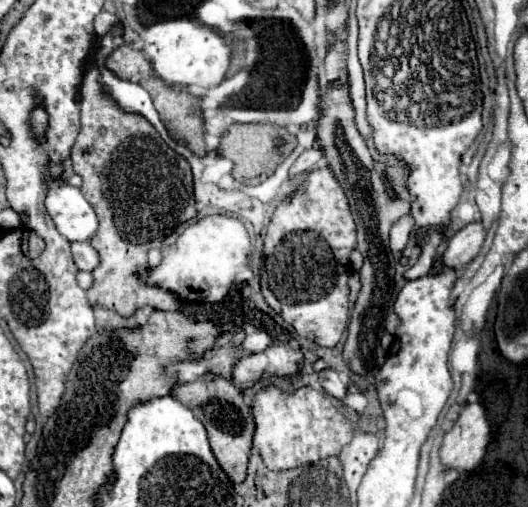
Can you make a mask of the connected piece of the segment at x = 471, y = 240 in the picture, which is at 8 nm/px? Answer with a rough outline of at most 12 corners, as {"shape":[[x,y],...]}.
{"shape":[[466,225],[448,241],[442,263],[462,269],[478,255],[486,229]]}

